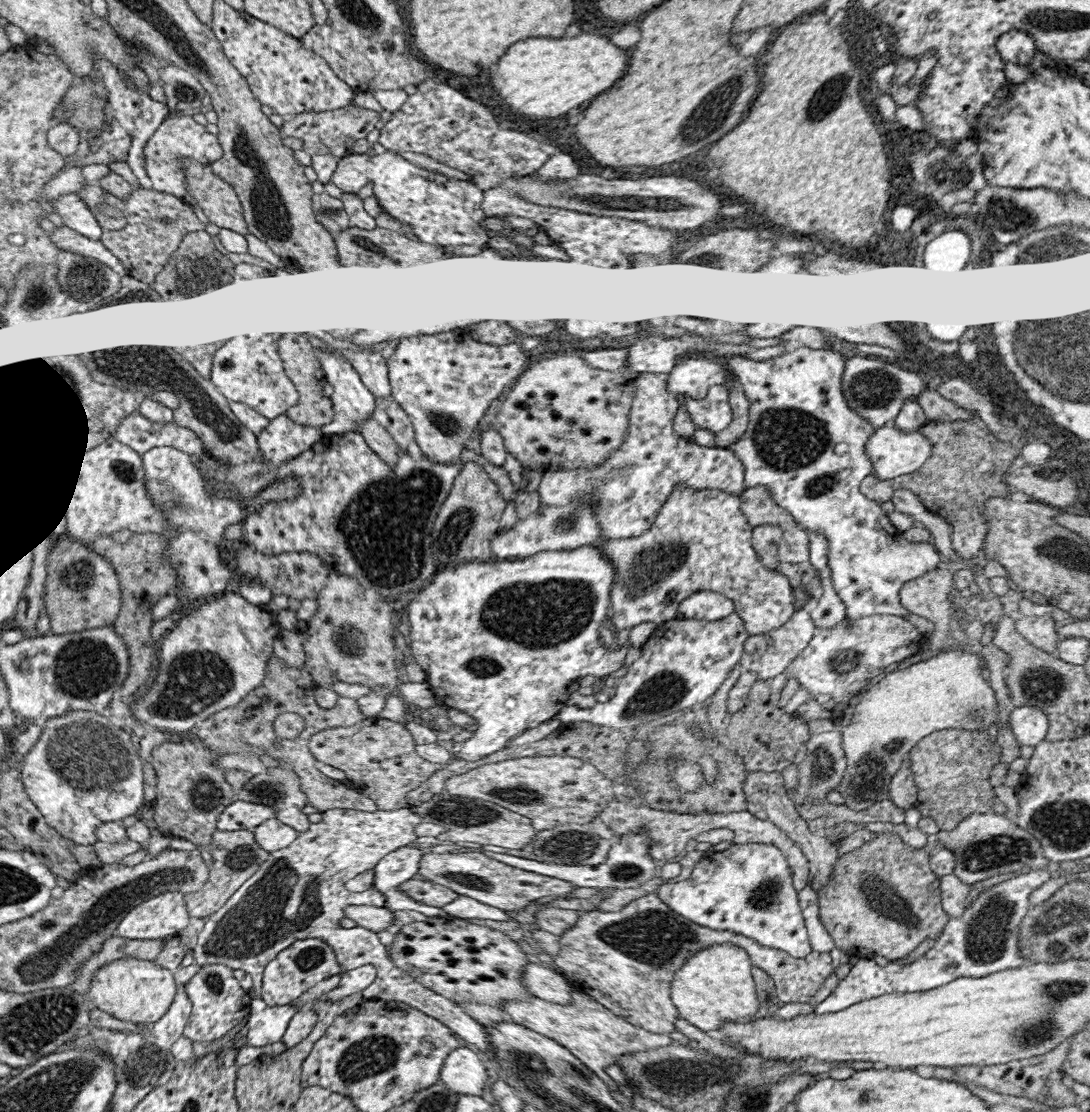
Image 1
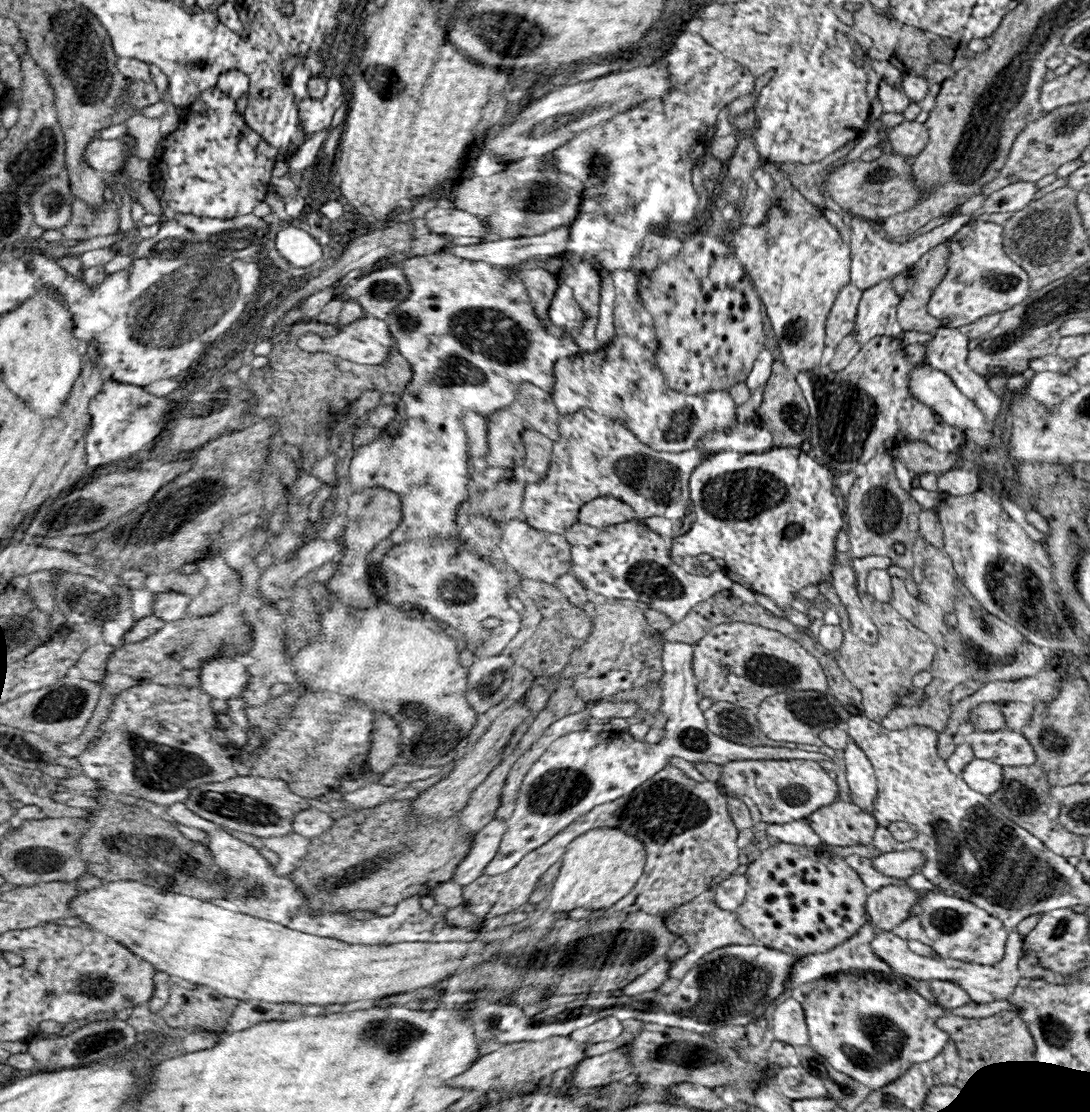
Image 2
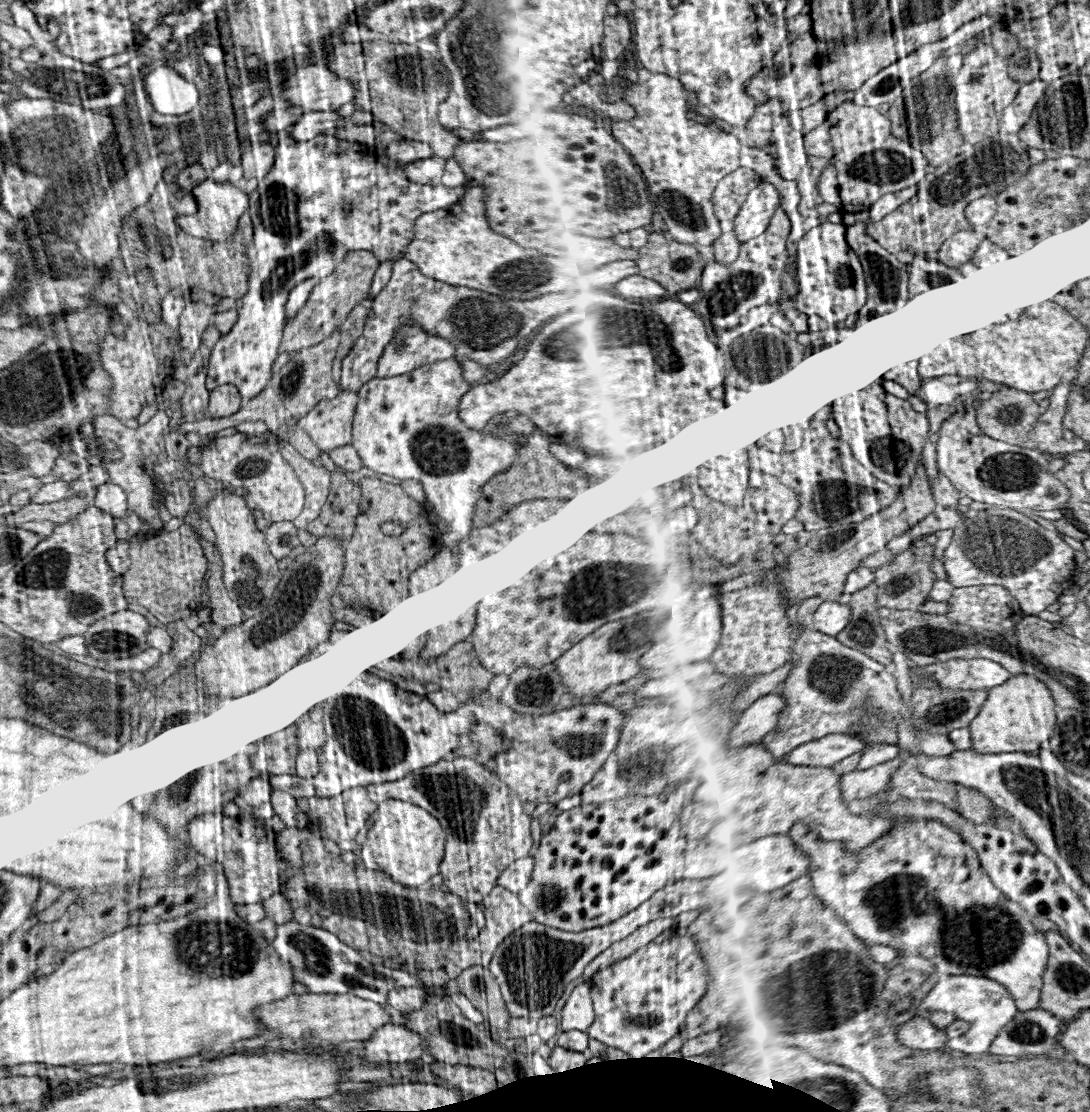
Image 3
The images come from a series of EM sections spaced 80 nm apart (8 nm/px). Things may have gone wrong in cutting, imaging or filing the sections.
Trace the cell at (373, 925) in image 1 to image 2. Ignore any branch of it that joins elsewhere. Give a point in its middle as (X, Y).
(898, 865)

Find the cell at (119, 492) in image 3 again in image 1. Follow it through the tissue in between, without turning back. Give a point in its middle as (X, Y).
(1028, 725)

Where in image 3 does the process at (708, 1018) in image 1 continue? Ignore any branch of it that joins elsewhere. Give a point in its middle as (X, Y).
(408, 845)

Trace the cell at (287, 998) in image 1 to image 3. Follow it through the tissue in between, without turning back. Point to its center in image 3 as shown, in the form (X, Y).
(735, 791)

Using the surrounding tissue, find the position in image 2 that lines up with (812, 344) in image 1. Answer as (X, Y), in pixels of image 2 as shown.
(441, 248)

